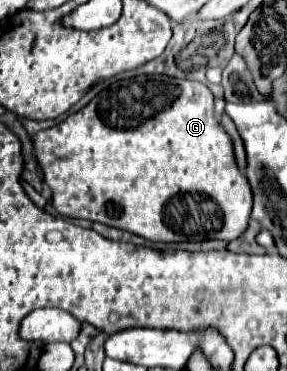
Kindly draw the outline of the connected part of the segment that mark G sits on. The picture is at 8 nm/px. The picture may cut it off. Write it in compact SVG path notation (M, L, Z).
M137 75L131 79L115 81L111 87L101 91L97 97L93 97L81 111L71 113L63 123L39 131L33 137L35 145L35 157L39 165L43 167L43 175L47 185L53 191L53 207L65 215L65 217L77 217L77 219L89 219L97 223L105 223L109 227L117 227L135 235L141 235L149 241L205 241L205 239L223 239L233 241L241 237L249 225L251 209L253 209L253 191L245 177L245 173L237 167L235 151L233 151L233 139L223 129L221 121L215 117L213 111L215 97L213 93L199 81L187 81L187 79L171 79L167 75Z

